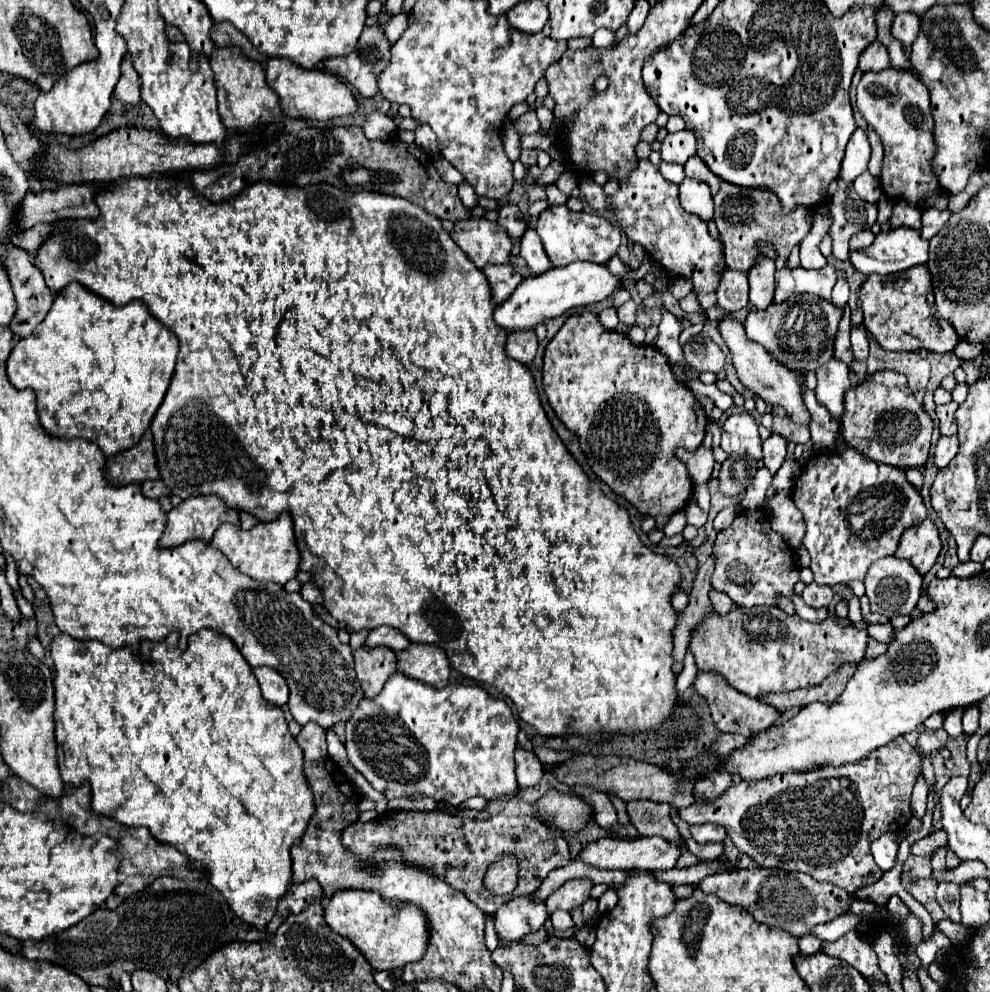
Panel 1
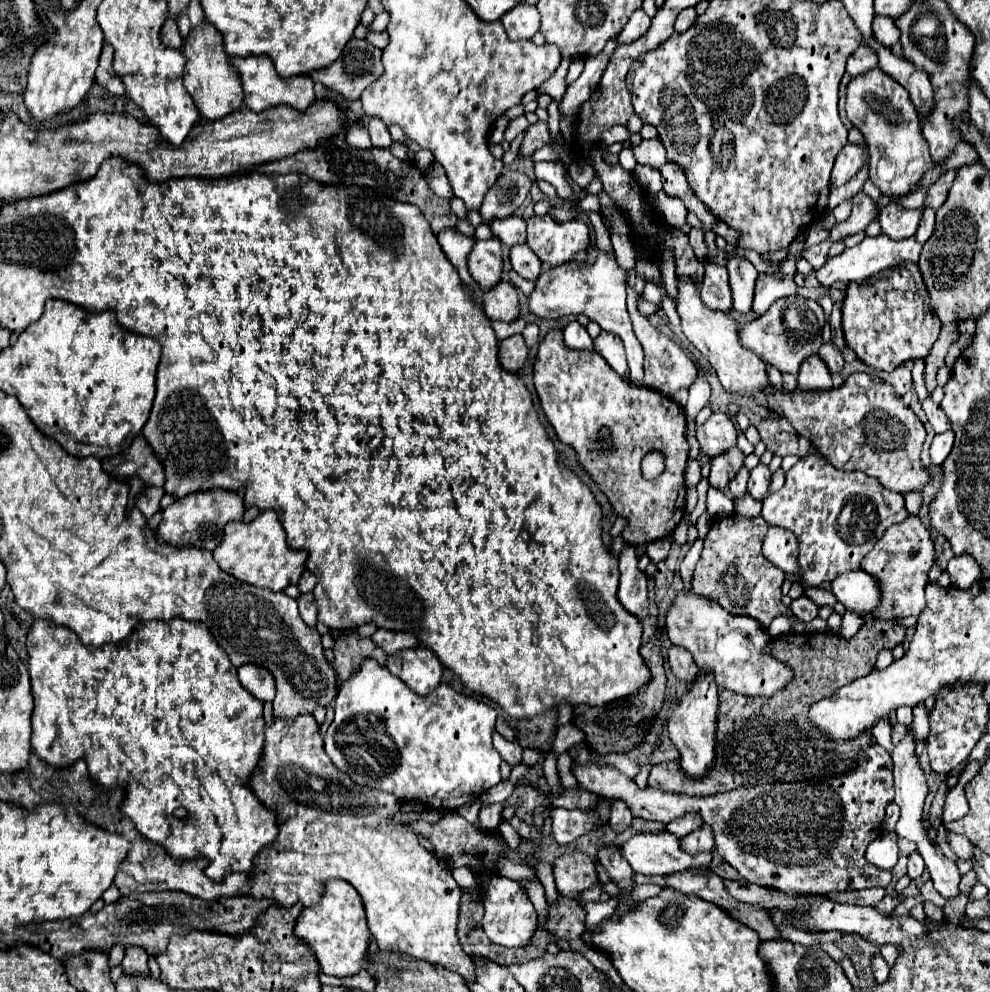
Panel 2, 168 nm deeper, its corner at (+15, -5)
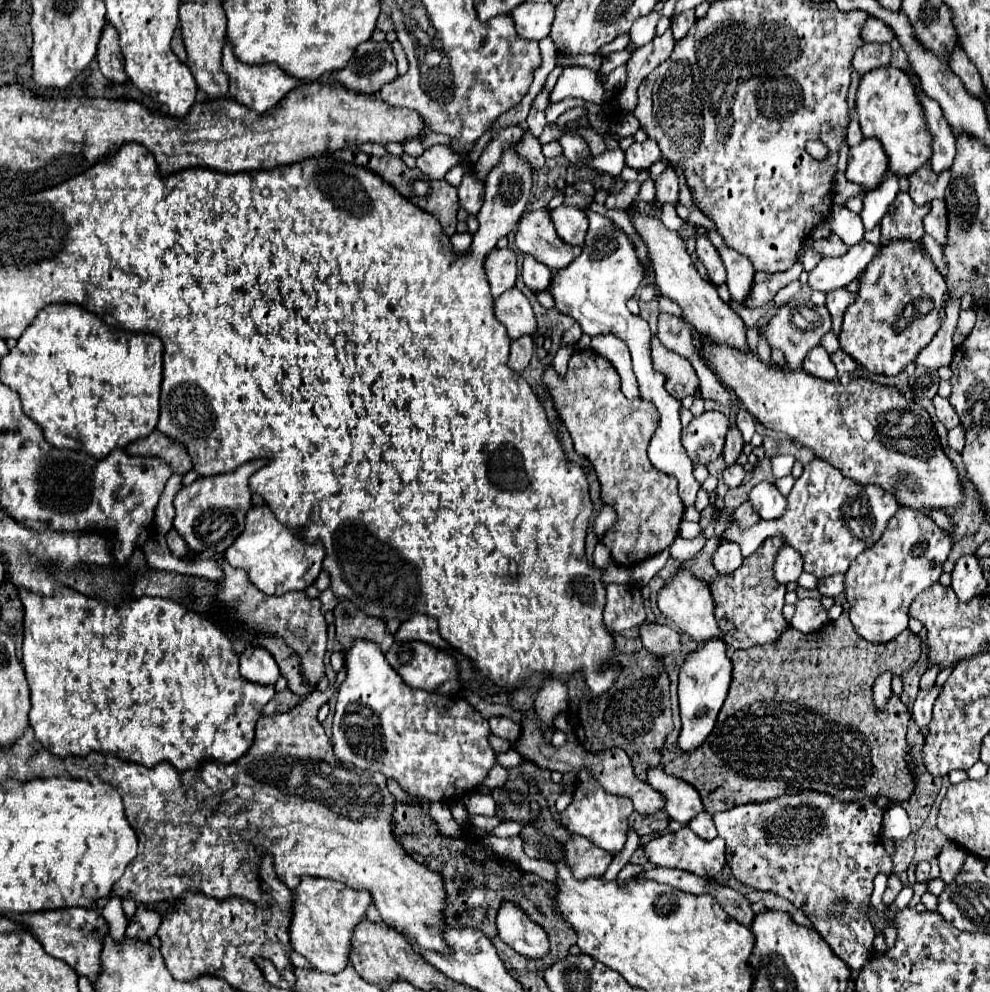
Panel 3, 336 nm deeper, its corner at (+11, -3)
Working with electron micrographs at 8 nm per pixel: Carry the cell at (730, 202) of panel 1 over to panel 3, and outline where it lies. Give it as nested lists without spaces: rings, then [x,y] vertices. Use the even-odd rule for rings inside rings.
[[[667,167],[657,179],[655,179],[655,197],[659,203],[675,203],[679,195],[677,187],[677,173]]]

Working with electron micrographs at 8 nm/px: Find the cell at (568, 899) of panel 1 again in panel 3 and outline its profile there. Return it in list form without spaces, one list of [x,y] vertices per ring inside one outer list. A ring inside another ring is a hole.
[[[573,835],[565,843],[565,859],[575,877],[599,877],[607,871],[613,855],[605,853],[601,847],[593,845],[587,837]]]

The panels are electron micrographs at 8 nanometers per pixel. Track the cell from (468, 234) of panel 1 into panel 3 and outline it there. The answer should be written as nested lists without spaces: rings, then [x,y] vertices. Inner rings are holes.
[[[493,249],[485,259],[485,271],[491,283],[491,295],[497,299],[501,293],[515,287],[517,265],[511,249]]]

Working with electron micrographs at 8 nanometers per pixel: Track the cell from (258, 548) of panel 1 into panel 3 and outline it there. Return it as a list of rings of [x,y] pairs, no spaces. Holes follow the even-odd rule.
[[[255,505],[247,513],[247,527],[237,541],[227,549],[227,561],[233,567],[243,567],[249,573],[251,583],[265,595],[281,595],[293,589],[307,589],[321,573],[321,561],[325,547],[317,543],[299,541],[299,537],[285,527],[269,505]]]

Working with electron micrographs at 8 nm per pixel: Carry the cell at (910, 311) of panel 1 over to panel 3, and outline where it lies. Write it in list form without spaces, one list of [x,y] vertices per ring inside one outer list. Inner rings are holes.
[[[887,241],[881,249],[891,251],[889,255],[897,257],[897,265],[893,263],[879,265],[879,261],[875,261],[861,275],[857,301],[845,311],[843,329],[839,333],[839,345],[867,371],[889,377],[901,373],[907,367],[907,363],[915,361],[919,351],[925,349],[939,331],[943,321],[943,301],[945,301],[947,285],[943,275],[933,265],[929,253],[925,253],[921,241]]]

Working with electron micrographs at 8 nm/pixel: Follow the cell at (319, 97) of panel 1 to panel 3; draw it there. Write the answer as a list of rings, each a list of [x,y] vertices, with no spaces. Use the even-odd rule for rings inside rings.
[[[227,43],[223,47],[223,71],[229,75],[229,95],[247,105],[249,109],[255,109],[257,113],[265,113],[269,111],[273,105],[277,105],[285,93],[289,93],[291,89],[295,89],[301,81],[289,77],[287,73],[283,73],[277,65],[267,63],[267,65],[245,65],[241,63],[235,55],[233,55],[233,47]]]

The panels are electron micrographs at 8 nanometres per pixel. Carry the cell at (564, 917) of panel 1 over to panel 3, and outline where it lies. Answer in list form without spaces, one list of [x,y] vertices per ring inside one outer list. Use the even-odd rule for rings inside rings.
[[[471,793],[469,797],[465,797],[465,807],[467,807],[467,813],[473,815],[473,813],[481,813],[481,815],[487,815],[487,817],[493,817],[495,815],[495,801],[491,795],[487,793]]]

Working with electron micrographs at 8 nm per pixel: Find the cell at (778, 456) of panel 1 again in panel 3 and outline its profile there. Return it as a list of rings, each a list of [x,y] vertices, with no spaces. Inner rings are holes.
[[[759,483],[751,491],[751,503],[761,519],[777,519],[785,511],[785,497],[771,483]]]

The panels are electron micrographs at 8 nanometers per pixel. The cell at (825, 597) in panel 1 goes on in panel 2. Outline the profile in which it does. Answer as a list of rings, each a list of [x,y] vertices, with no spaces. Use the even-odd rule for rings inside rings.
[[[801,595],[799,599],[795,599],[791,603],[791,609],[801,621],[811,621],[817,617],[817,605],[807,595]]]

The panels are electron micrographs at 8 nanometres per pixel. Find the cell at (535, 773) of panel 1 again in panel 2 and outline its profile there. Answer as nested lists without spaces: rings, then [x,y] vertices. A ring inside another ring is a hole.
[[[497,731],[493,733],[493,745],[495,749],[501,753],[503,761],[511,767],[519,765],[521,763],[521,757],[523,757],[523,749],[517,745],[517,743],[511,743],[511,741],[505,741]]]

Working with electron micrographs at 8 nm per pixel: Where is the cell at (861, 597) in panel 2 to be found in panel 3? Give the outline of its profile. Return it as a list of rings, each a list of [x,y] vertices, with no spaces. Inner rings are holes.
[[[833,575],[833,577],[823,577],[817,581],[817,591],[827,597],[837,597],[843,593],[843,575]]]

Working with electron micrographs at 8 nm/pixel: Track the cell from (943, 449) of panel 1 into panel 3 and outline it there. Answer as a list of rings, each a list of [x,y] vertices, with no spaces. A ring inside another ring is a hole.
[[[957,425],[955,429],[949,431],[949,445],[955,451],[961,451],[963,449],[963,445],[965,445],[965,427],[963,425]]]

